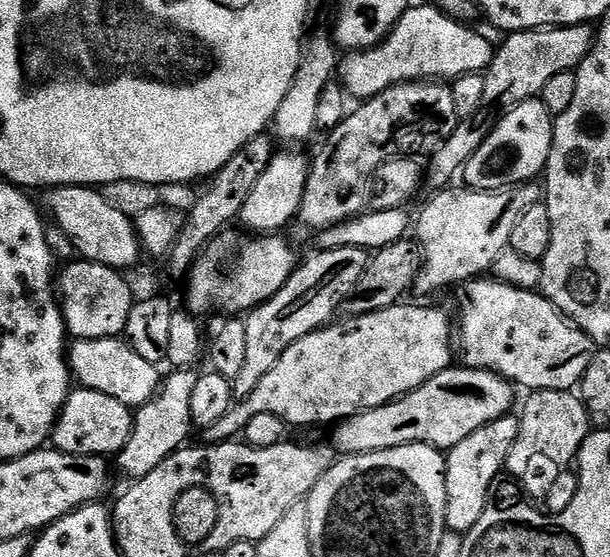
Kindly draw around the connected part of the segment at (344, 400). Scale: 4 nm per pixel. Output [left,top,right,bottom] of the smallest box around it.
[201,303,456,445]

